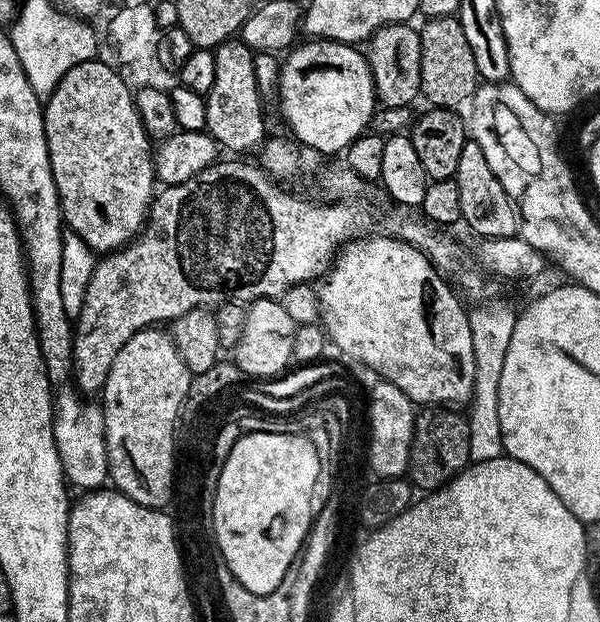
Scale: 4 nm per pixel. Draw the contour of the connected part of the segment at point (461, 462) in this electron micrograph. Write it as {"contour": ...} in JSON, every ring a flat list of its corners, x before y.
{"contour":[[430,404,419,409,414,415,414,425,410,436,410,464,408,478,422,492,433,492,450,481,454,475,471,465,468,452,470,423,465,413,457,414,457,409,442,404]]}

